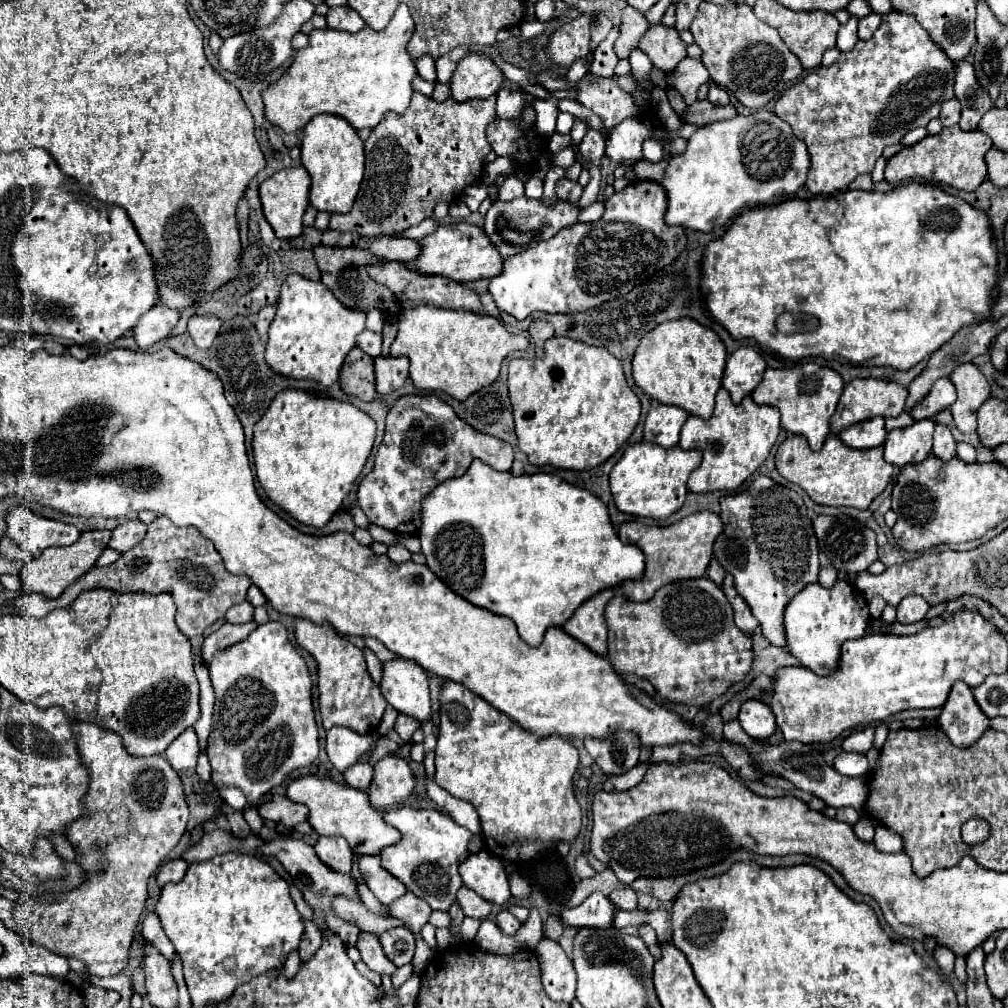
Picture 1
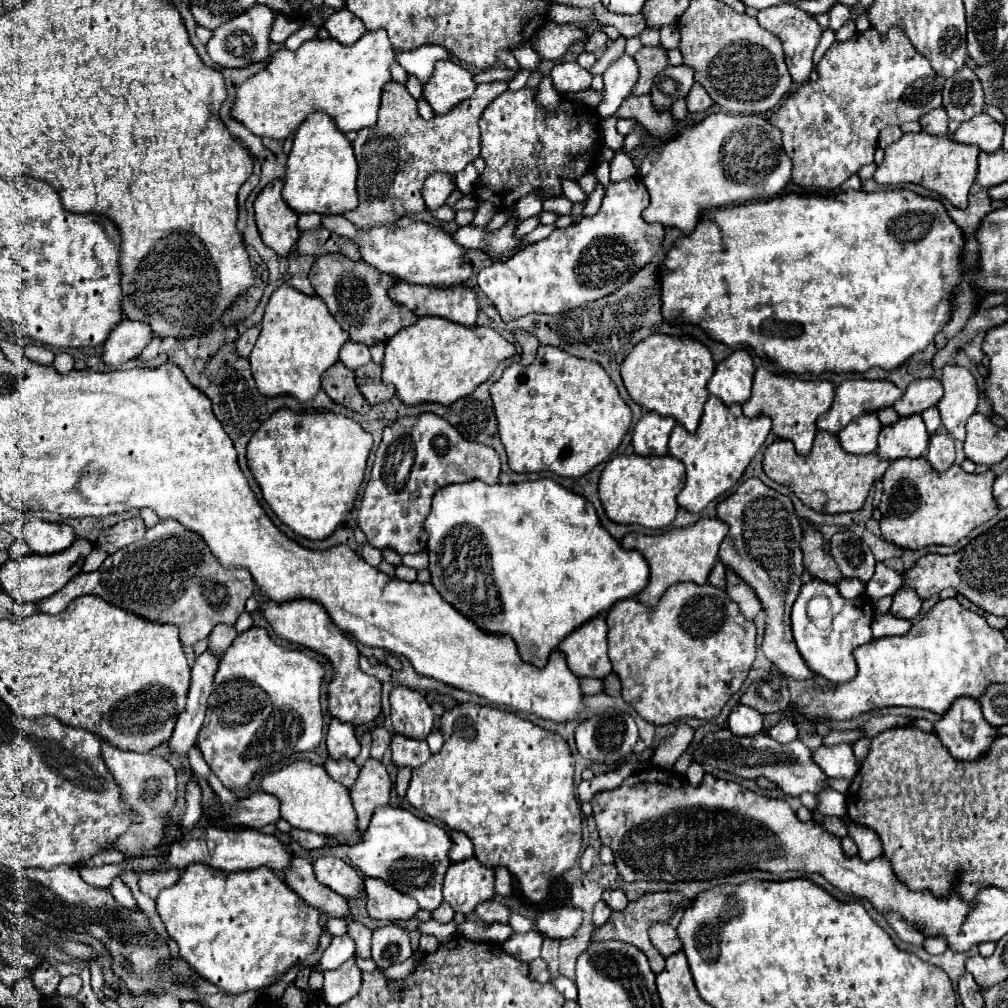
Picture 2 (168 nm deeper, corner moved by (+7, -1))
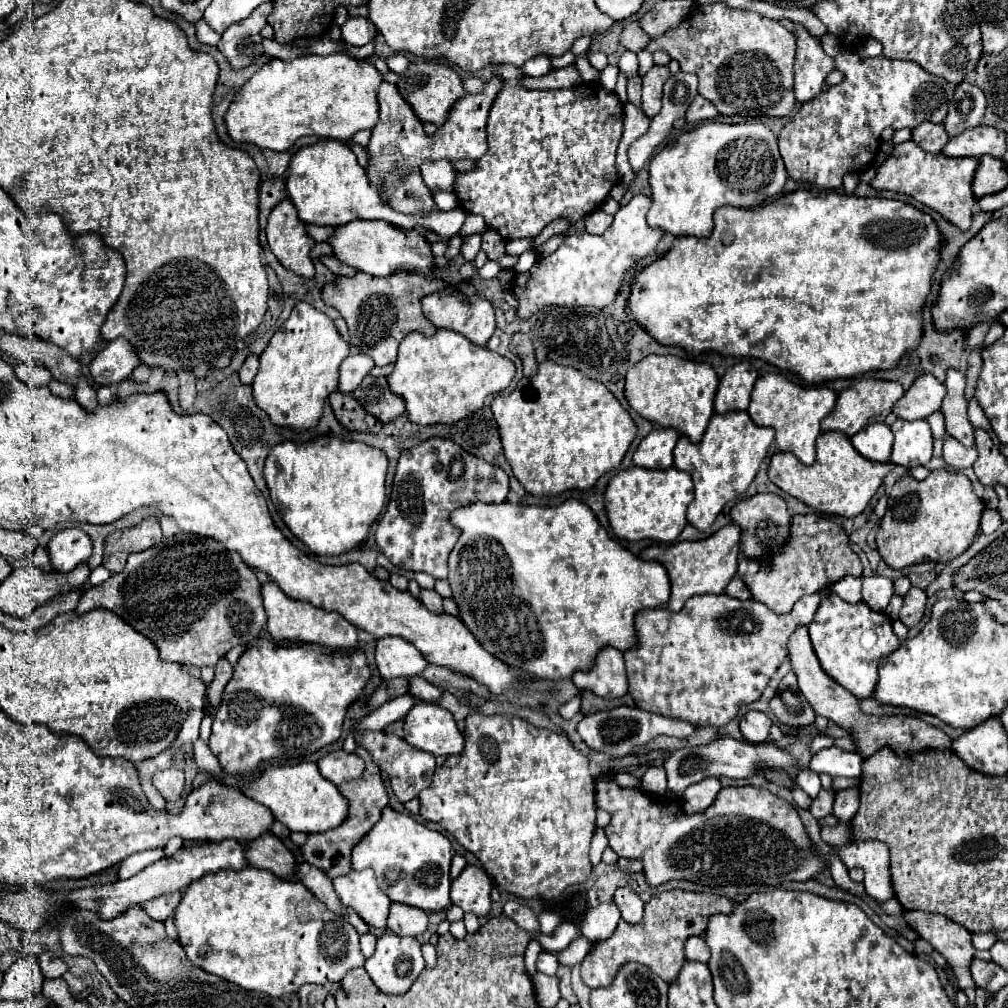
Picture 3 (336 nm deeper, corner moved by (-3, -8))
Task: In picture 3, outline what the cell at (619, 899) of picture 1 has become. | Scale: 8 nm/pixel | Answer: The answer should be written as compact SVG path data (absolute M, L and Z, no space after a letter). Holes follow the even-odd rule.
M620 887L620 889L616 891L614 903L618 905L624 921L628 921L628 923L638 923L638 921L642 919L644 903L642 903L642 899L640 899L634 891L630 891L628 887Z

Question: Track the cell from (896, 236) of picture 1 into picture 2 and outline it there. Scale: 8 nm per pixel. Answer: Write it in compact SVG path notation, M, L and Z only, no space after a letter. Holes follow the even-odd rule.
M840 190L828 196L800 196L782 194L768 202L756 204L734 204L726 208L706 210L692 234L680 236L674 246L666 252L660 266L660 310L668 324L694 324L700 326L712 340L726 346L746 344L758 356L770 358L778 368L792 374L848 374L866 372L868 368L880 366L884 370L896 370L912 354L924 350L938 330L944 328L952 314L950 294L954 286L962 280L960 254L964 248L964 236L956 230L956 224L948 218L940 200L922 198L910 190L884 190L884 192L864 192L864 190Z

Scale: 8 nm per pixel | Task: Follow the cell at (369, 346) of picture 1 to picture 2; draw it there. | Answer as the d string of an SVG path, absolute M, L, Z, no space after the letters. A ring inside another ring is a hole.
M346 342L340 350L340 362L350 368L350 370L356 370L360 368L362 364L370 362L370 348L364 346L364 344L356 344L356 342Z

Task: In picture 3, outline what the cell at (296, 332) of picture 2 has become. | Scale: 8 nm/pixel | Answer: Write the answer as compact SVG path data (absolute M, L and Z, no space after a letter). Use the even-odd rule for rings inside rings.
M298 301L290 313L290 317L284 321L282 329L276 331L260 355L260 369L258 375L254 377L252 389L254 389L254 399L260 409L264 409L270 419L276 425L286 425L296 431L304 431L308 427L314 427L318 419L322 417L322 407L328 399L328 395L338 387L338 369L342 359L346 359L350 353L350 345L342 339L338 333L334 321L324 315L322 311L314 309L306 301Z

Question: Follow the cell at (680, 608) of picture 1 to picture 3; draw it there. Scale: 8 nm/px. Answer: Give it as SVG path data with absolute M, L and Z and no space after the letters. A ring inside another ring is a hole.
M820 593L802 597L788 615L776 615L760 601L740 601L722 595L694 595L686 605L674 613L666 607L638 611L634 617L636 645L624 651L628 693L634 697L636 707L658 713L662 717L682 719L692 725L728 725L742 705L760 699L768 685L768 679L788 657L788 637L798 625L808 625L820 605Z

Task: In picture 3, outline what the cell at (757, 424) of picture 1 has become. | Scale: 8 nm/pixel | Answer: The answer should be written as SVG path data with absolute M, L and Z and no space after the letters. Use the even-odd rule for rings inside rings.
M746 411L714 413L700 443L692 443L686 435L678 439L674 447L674 467L688 471L694 481L694 501L688 505L690 525L706 531L722 507L750 487L772 441L774 429L754 425Z

